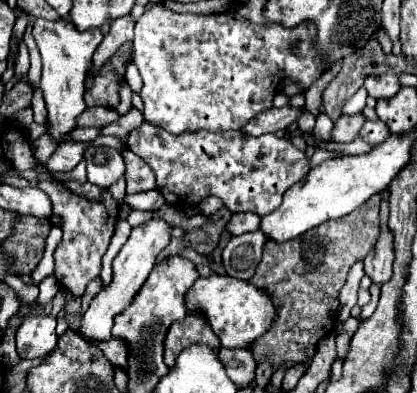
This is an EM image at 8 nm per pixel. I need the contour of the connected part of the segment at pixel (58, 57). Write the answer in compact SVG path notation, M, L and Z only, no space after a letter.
M36 19L32 25L32 35L38 45L40 57L42 57L42 81L40 89L44 93L46 101L46 111L48 111L48 135L62 143L68 139L68 133L78 127L76 117L86 109L84 103L84 83L86 83L86 73L92 61L92 55L100 41L104 39L104 33L100 29L88 29L88 31L78 31L72 27L70 21L44 21Z

